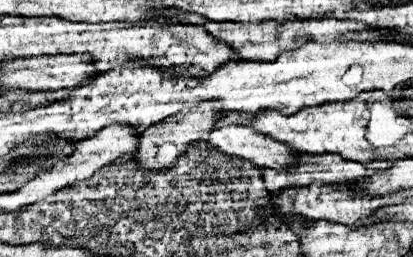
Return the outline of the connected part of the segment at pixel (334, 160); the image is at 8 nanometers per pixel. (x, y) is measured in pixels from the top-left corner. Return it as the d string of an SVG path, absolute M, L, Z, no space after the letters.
M337 154L323 156L305 156L305 164L299 164L295 170L263 170L265 188L275 194L275 190L283 190L283 186L309 186L311 182L357 182L365 176L373 176L379 170L391 168L391 162L369 162L359 164L345 160Z

